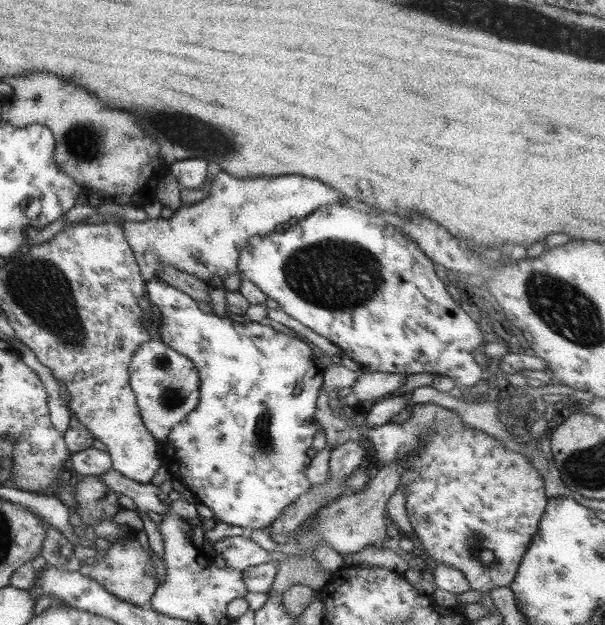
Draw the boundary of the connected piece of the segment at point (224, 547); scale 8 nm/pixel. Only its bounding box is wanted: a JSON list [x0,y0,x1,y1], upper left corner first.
[212,534,270,572]

